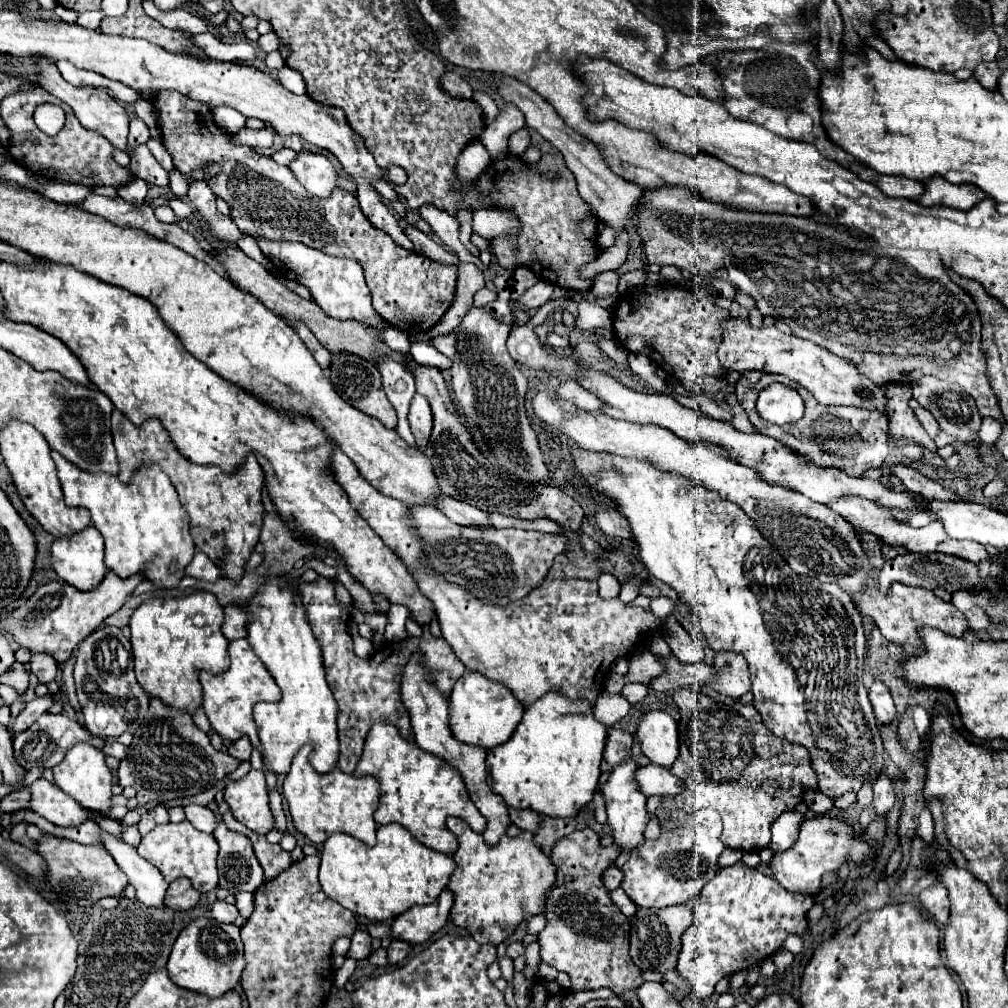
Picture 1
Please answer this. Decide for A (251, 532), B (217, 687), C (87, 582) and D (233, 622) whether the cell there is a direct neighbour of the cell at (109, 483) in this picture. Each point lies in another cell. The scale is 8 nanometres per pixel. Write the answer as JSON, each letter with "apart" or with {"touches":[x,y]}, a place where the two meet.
{"A":{"touches":[174,489]},"B":"apart","C":{"touches":[103,544]},"D":"apart"}

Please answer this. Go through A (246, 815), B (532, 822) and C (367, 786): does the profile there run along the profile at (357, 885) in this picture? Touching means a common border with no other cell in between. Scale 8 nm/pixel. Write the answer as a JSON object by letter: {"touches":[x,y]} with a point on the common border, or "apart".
{"A":"apart","B":"apart","C":{"touches":[354,837]}}

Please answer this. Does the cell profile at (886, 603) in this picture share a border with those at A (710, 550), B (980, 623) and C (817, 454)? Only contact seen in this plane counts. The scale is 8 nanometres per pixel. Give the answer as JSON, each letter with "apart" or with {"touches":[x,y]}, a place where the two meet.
{"A":{"touches":[855,605]},"B":{"touches":[968,622]},"C":"apart"}

